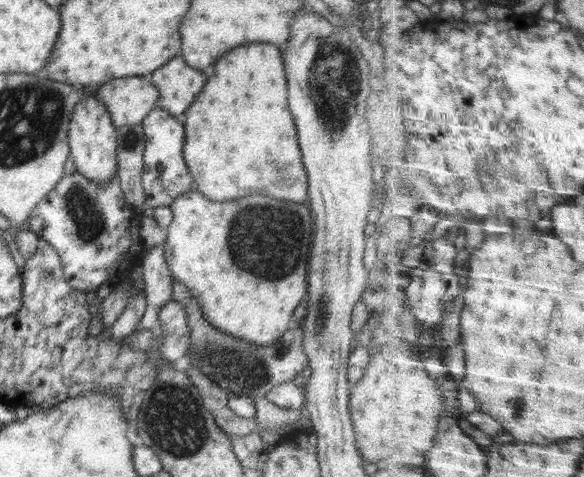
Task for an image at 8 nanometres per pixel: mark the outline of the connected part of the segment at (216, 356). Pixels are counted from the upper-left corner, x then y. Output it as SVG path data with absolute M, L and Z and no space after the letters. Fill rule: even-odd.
M174 281L172 290L173 300L178 301L187 312L191 332L190 366L198 366L203 375L208 376L227 392L227 396L236 393L251 398L264 397L272 387L278 383L292 381L296 374L300 374L309 365L305 350L302 350L303 344L300 344L300 340L296 338L298 325L293 325L293 330L288 329L280 340L276 339L269 345L240 340L218 330L205 319L198 301L191 296L185 284Z

